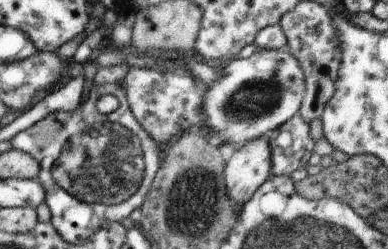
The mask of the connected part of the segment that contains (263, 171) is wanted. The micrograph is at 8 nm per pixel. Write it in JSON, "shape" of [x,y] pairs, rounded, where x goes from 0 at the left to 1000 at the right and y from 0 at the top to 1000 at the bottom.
{"shape":[[[686,554],[639,566],[603,602],[575,679],[588,795],[629,819],[698,699],[698,586]]]}

